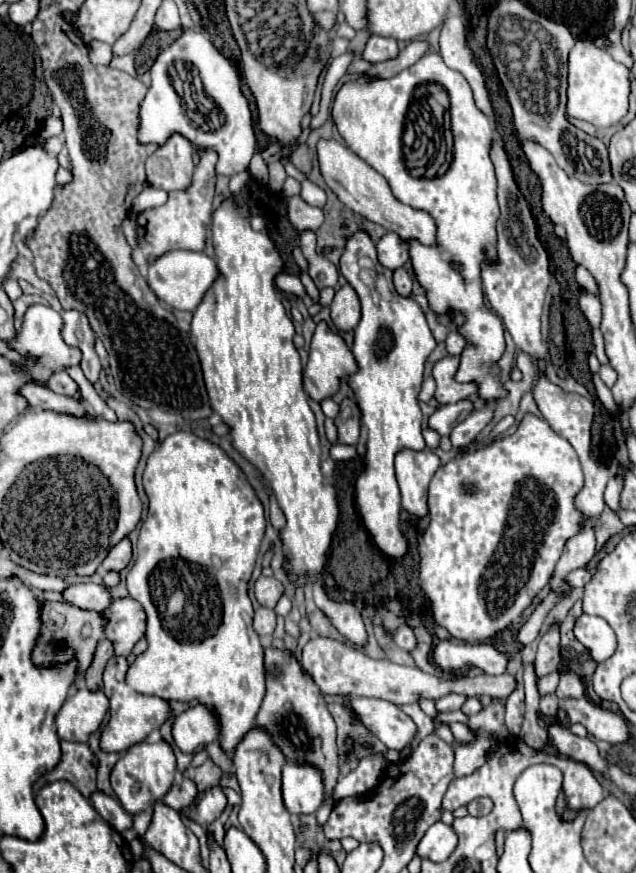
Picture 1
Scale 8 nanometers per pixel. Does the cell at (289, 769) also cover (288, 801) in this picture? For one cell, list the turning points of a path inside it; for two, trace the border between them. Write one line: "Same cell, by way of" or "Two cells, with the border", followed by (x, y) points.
Same cell, by way of (291, 785)

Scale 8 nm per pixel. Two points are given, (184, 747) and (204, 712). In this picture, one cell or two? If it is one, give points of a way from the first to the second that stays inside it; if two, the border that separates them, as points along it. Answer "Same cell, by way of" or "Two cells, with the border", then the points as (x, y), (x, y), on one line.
Same cell, by way of (194, 739)

